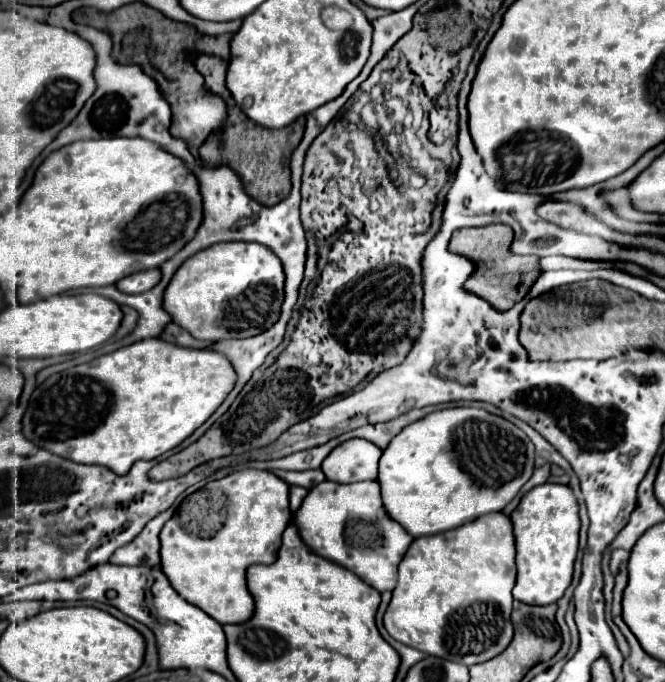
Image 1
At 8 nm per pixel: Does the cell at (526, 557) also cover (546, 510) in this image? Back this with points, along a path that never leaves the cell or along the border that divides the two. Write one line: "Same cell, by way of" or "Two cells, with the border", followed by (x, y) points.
Same cell, by way of (527, 541), (533, 528)

